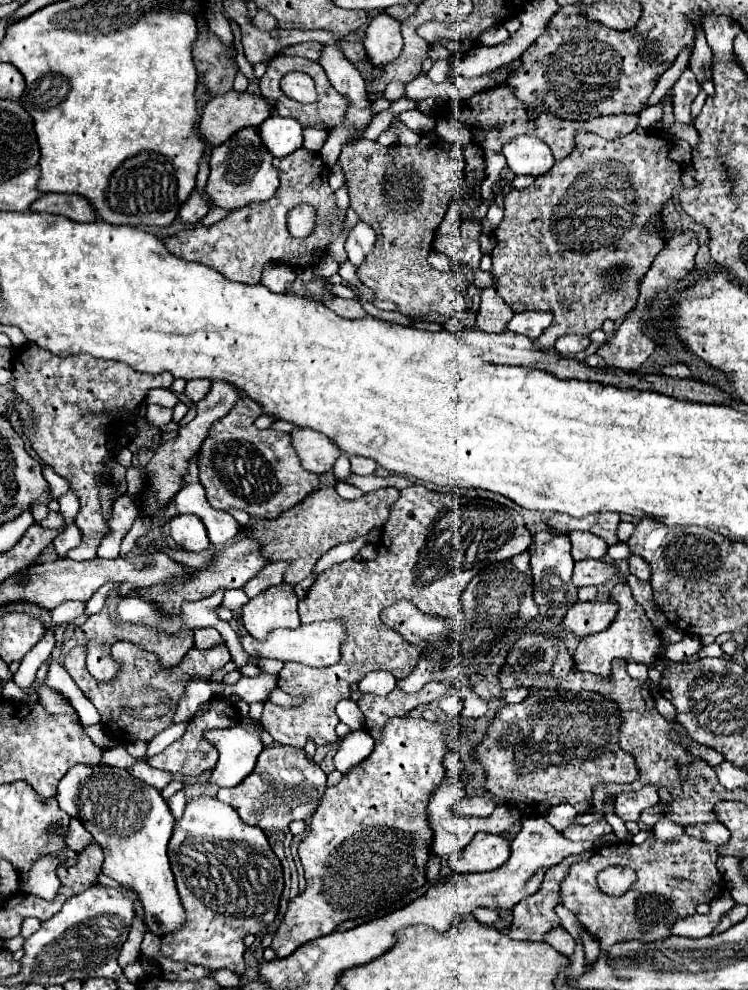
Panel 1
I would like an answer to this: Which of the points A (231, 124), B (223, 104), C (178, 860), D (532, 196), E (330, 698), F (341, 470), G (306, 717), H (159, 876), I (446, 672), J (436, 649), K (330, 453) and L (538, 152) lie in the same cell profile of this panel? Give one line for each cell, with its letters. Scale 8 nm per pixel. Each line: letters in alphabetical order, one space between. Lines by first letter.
A B
C
D
E G
F
H
I J
K
L

